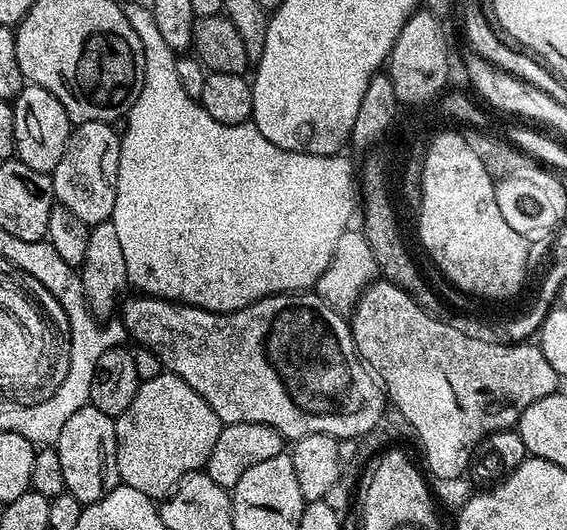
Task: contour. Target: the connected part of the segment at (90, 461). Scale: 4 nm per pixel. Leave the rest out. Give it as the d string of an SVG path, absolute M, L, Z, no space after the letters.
M85 404L60 430L56 445L60 454L60 467L64 470L66 491L71 492L84 506L103 500L112 489L118 487L118 447L116 446L115 417Z

